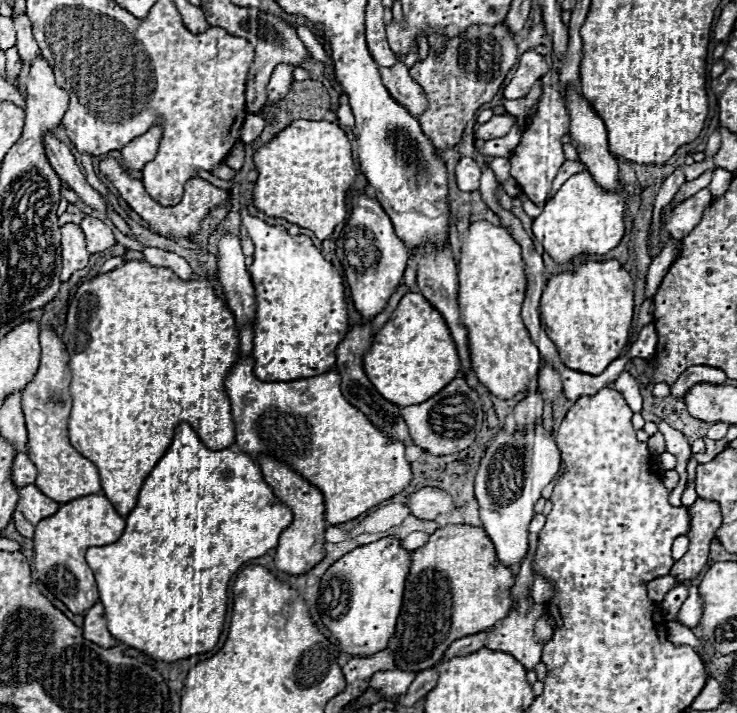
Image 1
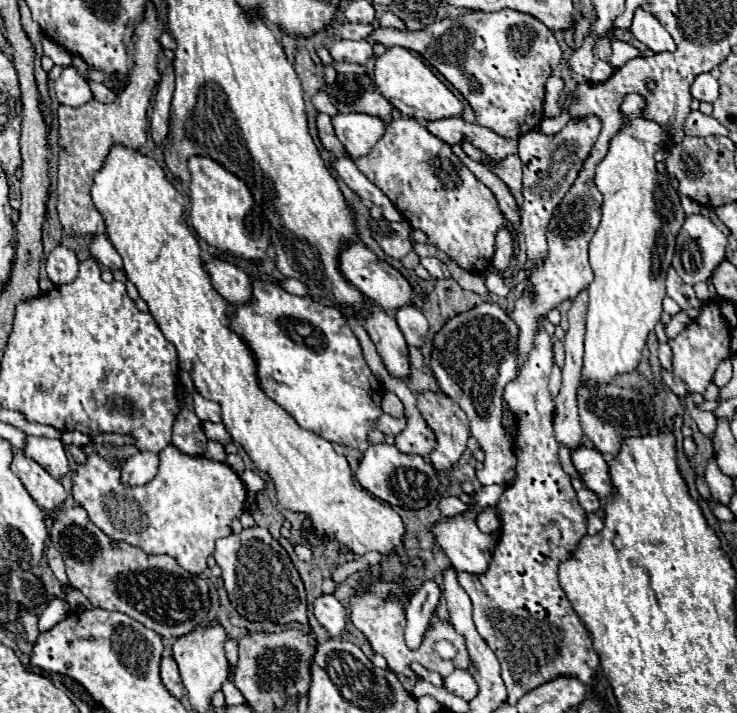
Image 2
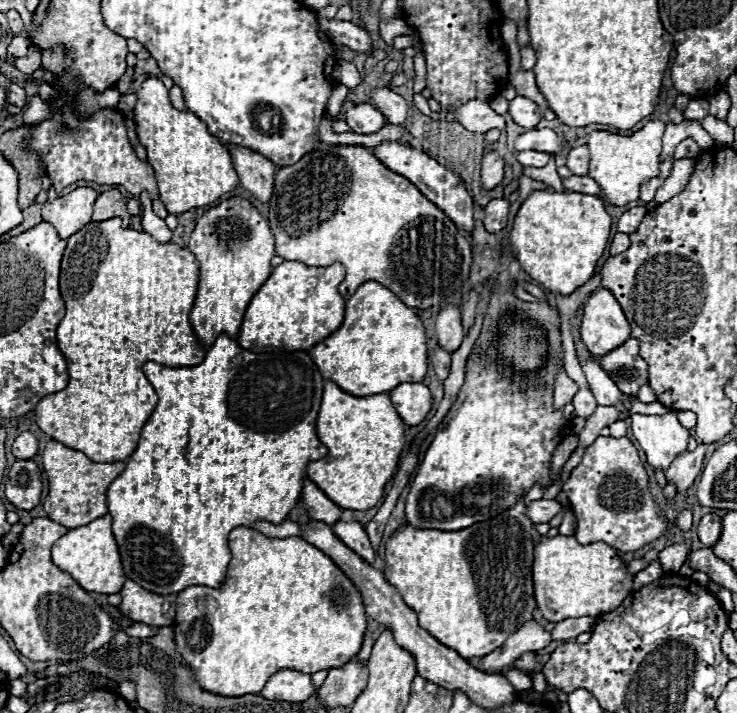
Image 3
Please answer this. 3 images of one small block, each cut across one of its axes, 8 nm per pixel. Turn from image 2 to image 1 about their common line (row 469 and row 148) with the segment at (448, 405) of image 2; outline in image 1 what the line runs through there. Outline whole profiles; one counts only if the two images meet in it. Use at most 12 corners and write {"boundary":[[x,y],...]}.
{"boundary":[[504,24],[426,34],[410,68],[436,150],[460,144],[518,50]]}

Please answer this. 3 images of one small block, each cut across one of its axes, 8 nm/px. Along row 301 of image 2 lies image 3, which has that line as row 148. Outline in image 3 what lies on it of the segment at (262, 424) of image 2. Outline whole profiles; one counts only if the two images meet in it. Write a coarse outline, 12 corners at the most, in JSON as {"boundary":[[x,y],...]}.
{"boundary":[[136,90],[136,134],[170,214],[238,186],[228,150],[176,110]]}

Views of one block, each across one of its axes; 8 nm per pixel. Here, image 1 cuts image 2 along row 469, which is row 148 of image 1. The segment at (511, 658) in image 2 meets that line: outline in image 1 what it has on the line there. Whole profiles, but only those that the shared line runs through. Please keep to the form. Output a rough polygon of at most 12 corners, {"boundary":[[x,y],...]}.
{"boundary":[[544,86],[510,176],[538,208],[566,160],[570,116]]}

